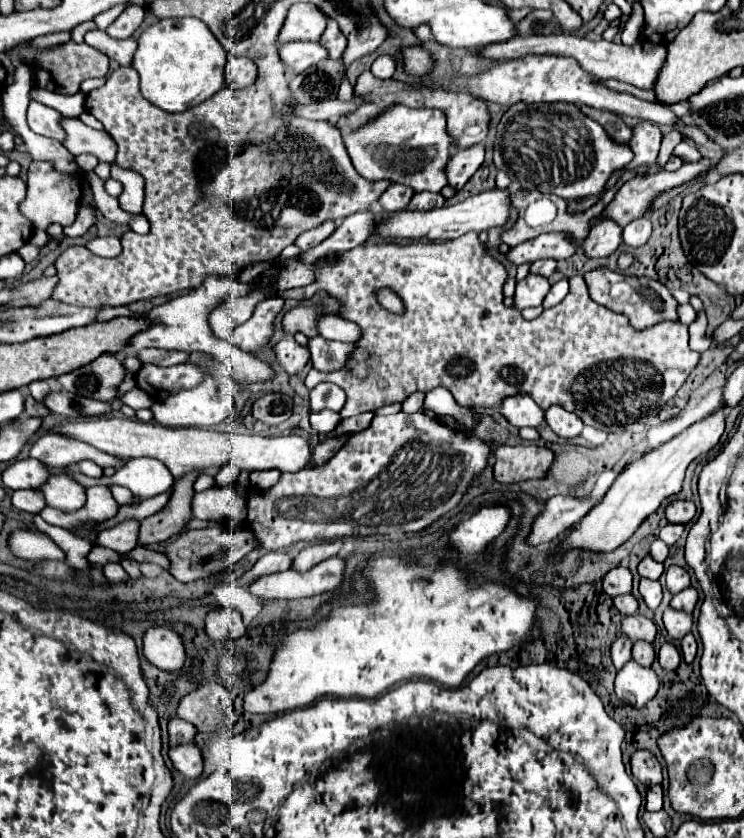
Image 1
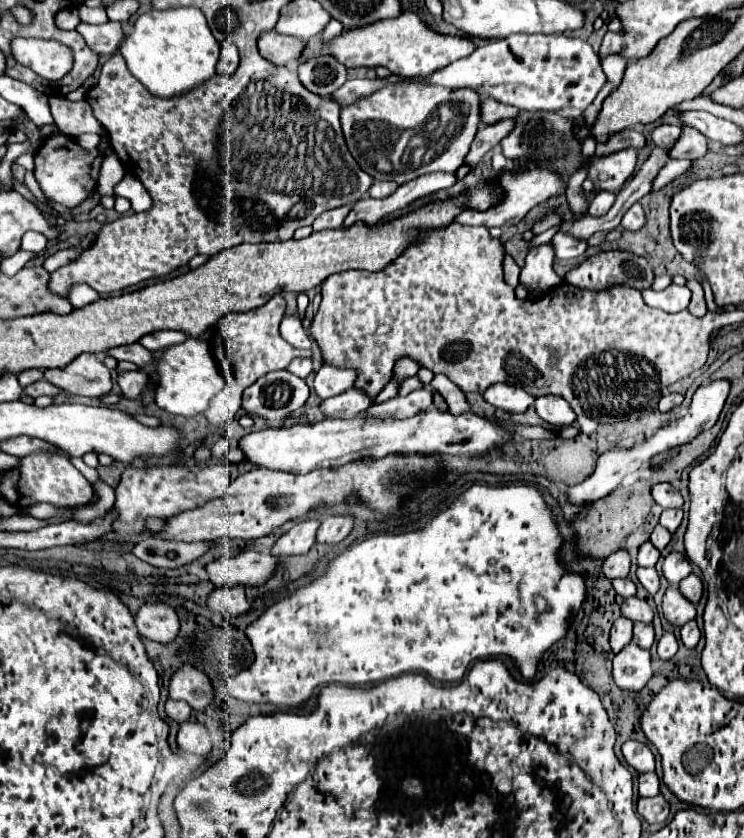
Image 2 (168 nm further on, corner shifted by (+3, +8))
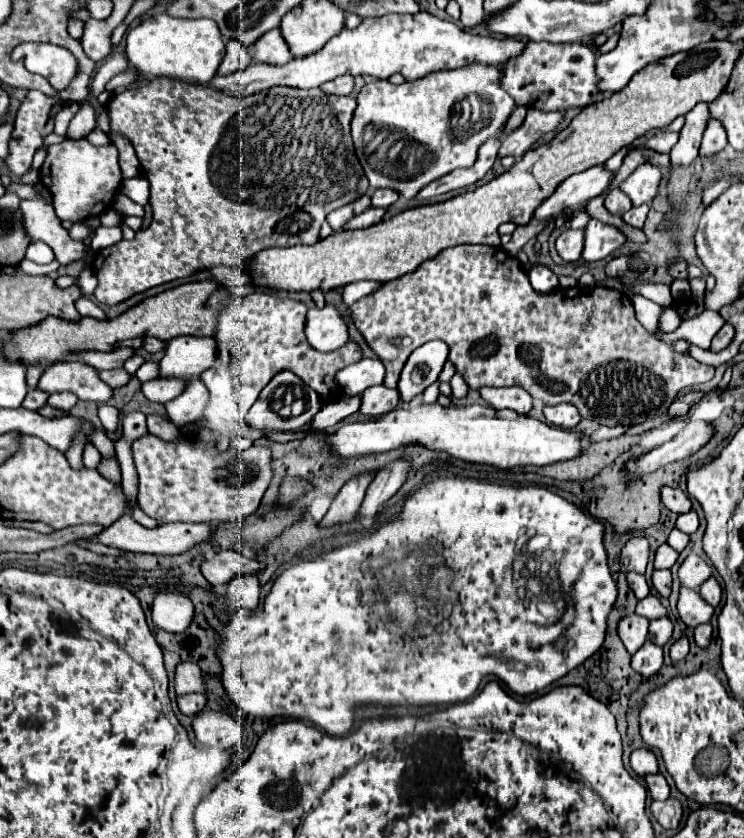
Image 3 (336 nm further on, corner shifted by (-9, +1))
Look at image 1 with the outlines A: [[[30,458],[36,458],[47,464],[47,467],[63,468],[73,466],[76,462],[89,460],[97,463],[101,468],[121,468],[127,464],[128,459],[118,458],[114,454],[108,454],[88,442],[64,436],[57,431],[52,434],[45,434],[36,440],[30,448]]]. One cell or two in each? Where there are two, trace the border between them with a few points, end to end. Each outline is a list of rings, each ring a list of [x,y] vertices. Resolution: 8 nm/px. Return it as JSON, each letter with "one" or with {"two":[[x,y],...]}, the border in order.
{"A":"one"}

